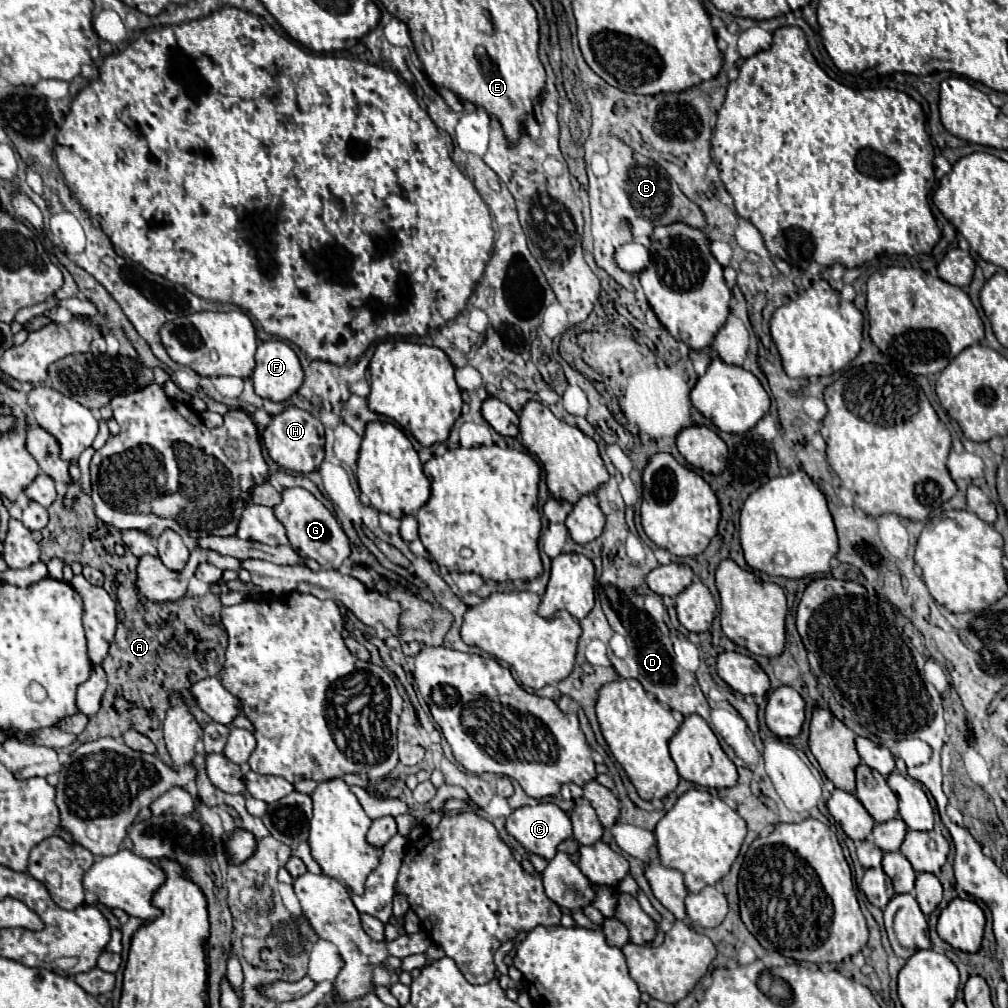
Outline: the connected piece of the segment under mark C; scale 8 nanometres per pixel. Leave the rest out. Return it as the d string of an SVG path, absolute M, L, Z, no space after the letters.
M552 802L522 806L506 820L506 830L530 852L554 858L556 846L572 836L572 824L564 810Z

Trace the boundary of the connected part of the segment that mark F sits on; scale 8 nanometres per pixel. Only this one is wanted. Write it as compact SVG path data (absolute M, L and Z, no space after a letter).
M270 340L262 342L256 350L252 382L258 396L272 402L284 402L300 390L304 370L296 352L286 342Z

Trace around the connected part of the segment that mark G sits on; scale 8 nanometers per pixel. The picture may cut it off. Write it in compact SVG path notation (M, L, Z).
M302 488L282 490L282 504L274 508L274 514L286 526L290 544L296 550L300 550L304 556L316 560L320 566L330 564L332 568L340 568L344 560L350 556L350 538L346 536L344 528L340 526L336 516L308 490L302 490Z

